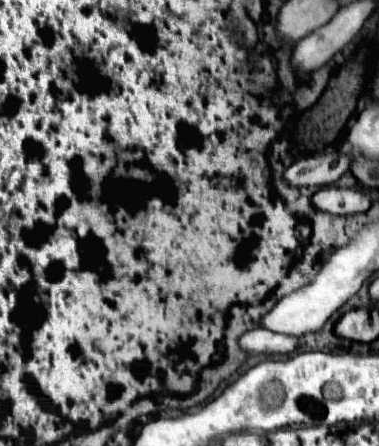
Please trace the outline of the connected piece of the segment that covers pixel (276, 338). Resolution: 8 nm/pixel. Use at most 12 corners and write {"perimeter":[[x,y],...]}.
{"perimeter":[[257,327],[239,339],[247,353],[291,353],[299,337]]}

